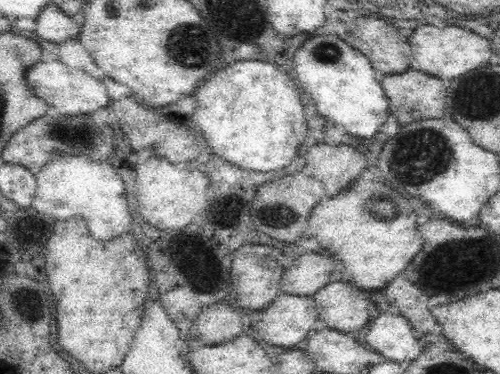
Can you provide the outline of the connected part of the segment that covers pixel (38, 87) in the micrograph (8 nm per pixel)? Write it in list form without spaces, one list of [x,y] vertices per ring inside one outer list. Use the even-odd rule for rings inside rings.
[[[57,60],[38,62],[31,65],[26,72],[27,84],[32,91],[48,105],[56,107],[60,113],[84,115],[95,109],[108,108],[110,96],[104,82],[90,76],[80,68],[72,68]]]

